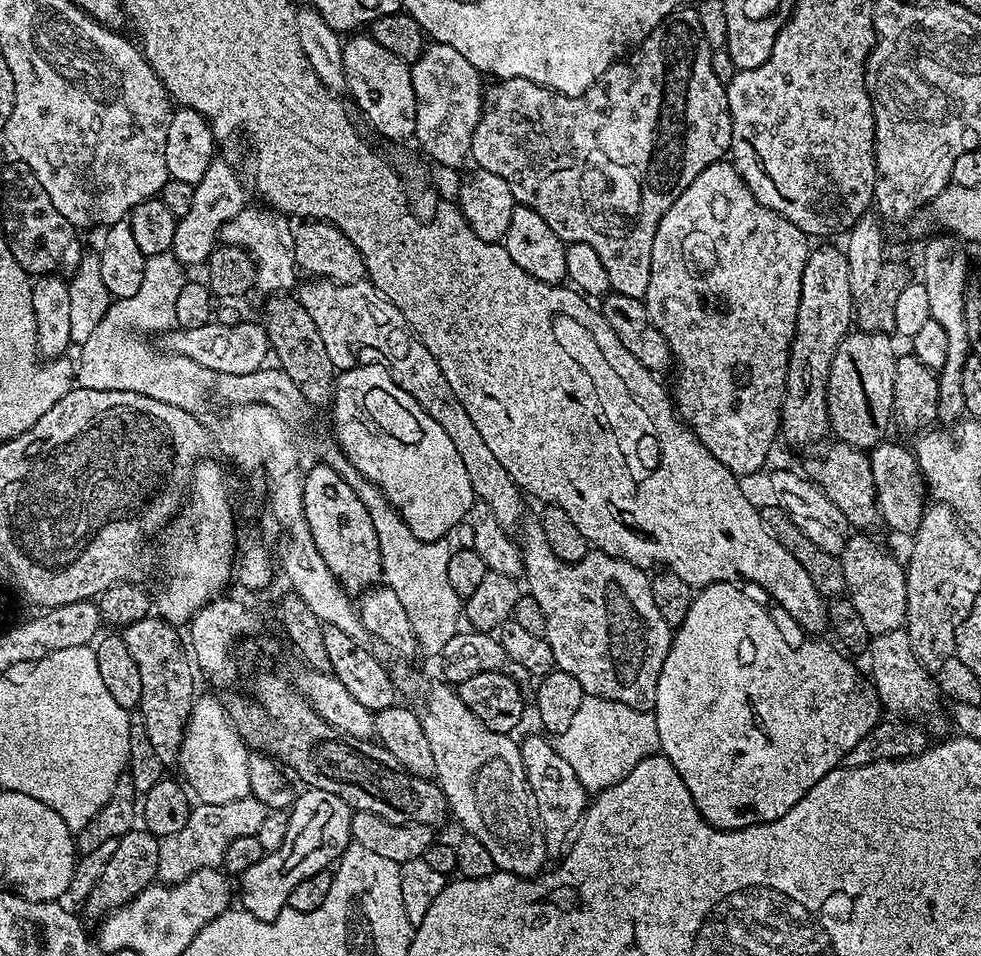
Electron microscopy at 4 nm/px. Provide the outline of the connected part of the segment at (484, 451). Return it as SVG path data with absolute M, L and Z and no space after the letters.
M319 278L305 281L304 285L299 285L298 299L306 314L314 318L314 326L318 326L318 334L322 334L333 368L343 370L359 368L362 364L377 364L389 372L392 381L406 390L406 394L410 394L410 398L414 398L414 402L418 402L418 406L422 406L422 410L426 410L426 414L450 434L450 442L454 442L454 450L458 450L458 458L462 458L462 466L466 466L466 474L470 474L470 486L476 492L476 499L486 502L486 506L494 510L494 518L498 518L504 529L515 529L522 520L519 487L512 481L512 476L506 474L502 462L494 458L470 414L466 414L466 406L462 406L458 394L450 390L450 382L442 374L434 354L430 354L423 340L414 335L399 308L367 279L355 280L353 284L335 284L333 280Z

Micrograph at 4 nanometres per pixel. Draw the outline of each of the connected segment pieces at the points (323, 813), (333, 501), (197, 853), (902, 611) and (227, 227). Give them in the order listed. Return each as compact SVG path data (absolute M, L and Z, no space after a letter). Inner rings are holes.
M305 787L303 791L295 797L288 812L286 842L282 842L278 850L265 852L261 860L254 862L254 866L238 878L243 911L254 914L254 918L262 922L276 920L280 911L288 907L290 890L294 890L298 882L310 878L310 874L331 869L353 843L353 809L347 802L326 790Z
M313 463L304 472L304 493L302 506L306 514L306 522L310 526L310 534L314 536L314 546L318 546L318 554L322 554L326 566L330 566L330 574L343 586L349 594L363 594L369 588L375 588L381 583L381 557L378 535L375 533L374 517L362 506L354 490L350 488L324 463Z
M251 795L238 798L238 802L222 802L222 806L197 803L190 818L186 818L186 826L182 826L178 834L170 834L160 840L157 881L162 884L178 884L196 871L219 869L224 863L226 846L230 846L230 842L239 836L254 836L268 811L262 801Z
M868 534L849 535L848 542L838 559L846 586L846 598L858 610L862 623L872 636L881 636L883 632L904 628L906 624L906 568L900 564L879 544L871 540Z
M244 207L234 218L226 222L219 232L219 243L232 247L241 247L253 257L256 262L255 291L267 294L284 294L289 291L292 283L297 283L298 269L294 254L294 238L296 233L293 225L288 225L289 217L271 207Z

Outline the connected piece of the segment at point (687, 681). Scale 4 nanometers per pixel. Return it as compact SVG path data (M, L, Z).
M713 582L707 584L706 587L699 589L692 597L692 605L686 614L686 618L679 624L672 634L672 648L666 654L666 662L662 662L662 674L658 674L658 694L656 695L656 721L658 722L658 738L660 739L660 752L674 766L674 770L678 770L678 774L682 778L682 782L686 782L686 790L690 790L690 798L694 802L694 806L698 806L698 810L702 814L702 818L706 822L710 822L714 828L745 828L746 826L754 826L755 824L765 824L766 822L774 822L778 818L782 818L782 814L786 814L793 808L801 798L805 796L814 786L818 786L818 782L822 782L822 778L826 778L826 774L830 774L835 768L841 767L844 763L844 756L850 754L850 750L854 750L854 745L862 742L862 738L866 738L866 734L870 734L870 730L874 730L874 726L879 724L882 719L882 705L876 686L871 679L866 678L843 656L845 653L839 647L831 648L826 641L820 640L824 638L808 638L805 644L800 644L797 648L791 648L788 645L788 640L784 637L782 629L776 625L776 620L755 600L752 596L747 596L740 588L735 588L737 585L732 582Z

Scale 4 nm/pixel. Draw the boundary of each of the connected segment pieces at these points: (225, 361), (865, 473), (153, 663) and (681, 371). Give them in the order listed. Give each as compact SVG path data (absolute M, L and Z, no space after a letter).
M213 322L197 328L180 328L168 332L165 340L167 344L165 347L169 353L186 355L200 366L229 374L250 374L251 371L257 371L265 367L267 360L264 359L269 359L270 356L268 334L260 322L256 324Z
M839 442L825 443L817 456L812 456L802 467L803 475L814 481L821 490L842 510L846 522L856 530L872 530L881 523L880 508L876 503L874 474L871 473L871 462L867 451Z
M150 614L134 622L122 635L134 662L138 662L138 675L142 678L142 698L139 715L144 717L146 738L154 746L165 768L173 767L180 758L192 704L196 701L196 676L193 661L185 641L176 633L177 625L159 614Z
M731 162L706 166L706 170L702 170L702 174L698 174L698 178L694 178L694 182L690 182L690 186L682 190L678 202L674 202L674 206L666 210L662 222L658 222L658 234L654 234L654 250L650 254L650 286L646 286L643 302L654 326L658 326L672 351L674 373L676 372L675 411L689 433L695 436L696 443L701 444L704 451L709 452L712 459L719 462L721 468L727 468L729 473L737 478L758 471L767 462L768 455L772 452L772 443L778 440L780 407L784 401L784 387L788 373L788 351L796 329L798 298L802 290L802 274L809 251L809 237L786 218L758 203Z

